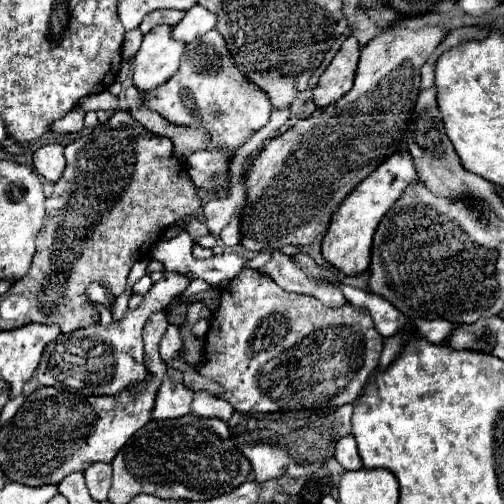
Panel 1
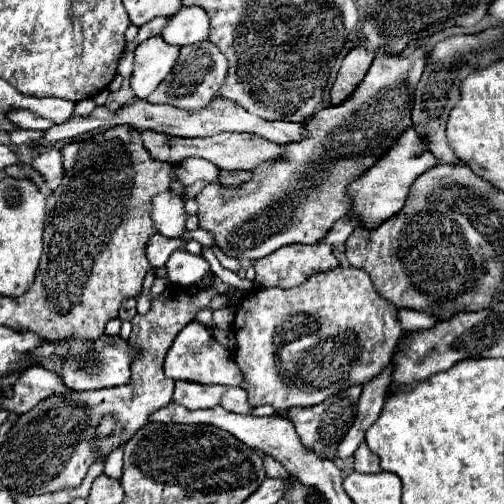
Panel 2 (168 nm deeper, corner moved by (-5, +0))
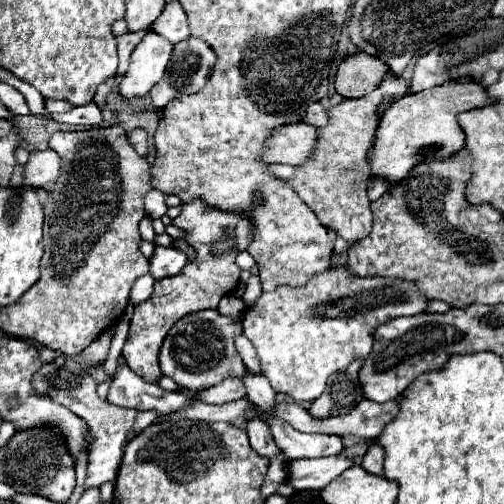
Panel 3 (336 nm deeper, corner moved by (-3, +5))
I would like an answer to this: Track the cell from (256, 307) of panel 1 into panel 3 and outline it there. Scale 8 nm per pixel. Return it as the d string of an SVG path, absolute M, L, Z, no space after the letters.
M331 265L327 271L313 275L303 287L277 287L273 293L261 293L243 313L243 333L257 351L261 373L269 379L275 393L289 395L297 403L317 399L331 373L345 371L355 359L367 359L379 325L403 315L425 313L427 309L427 299L413 283L385 277L357 277L345 267L347 265Z

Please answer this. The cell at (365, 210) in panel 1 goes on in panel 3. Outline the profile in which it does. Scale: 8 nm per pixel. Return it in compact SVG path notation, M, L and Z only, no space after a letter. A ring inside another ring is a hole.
M457 79L439 87L421 91L419 95L405 95L397 103L389 105L377 127L375 143L371 147L371 175L387 181L389 185L399 183L407 173L427 157L449 157L463 149L463 131L459 129L457 115L467 109L487 105L485 89L469 79ZM421 149L431 149L429 155Z

